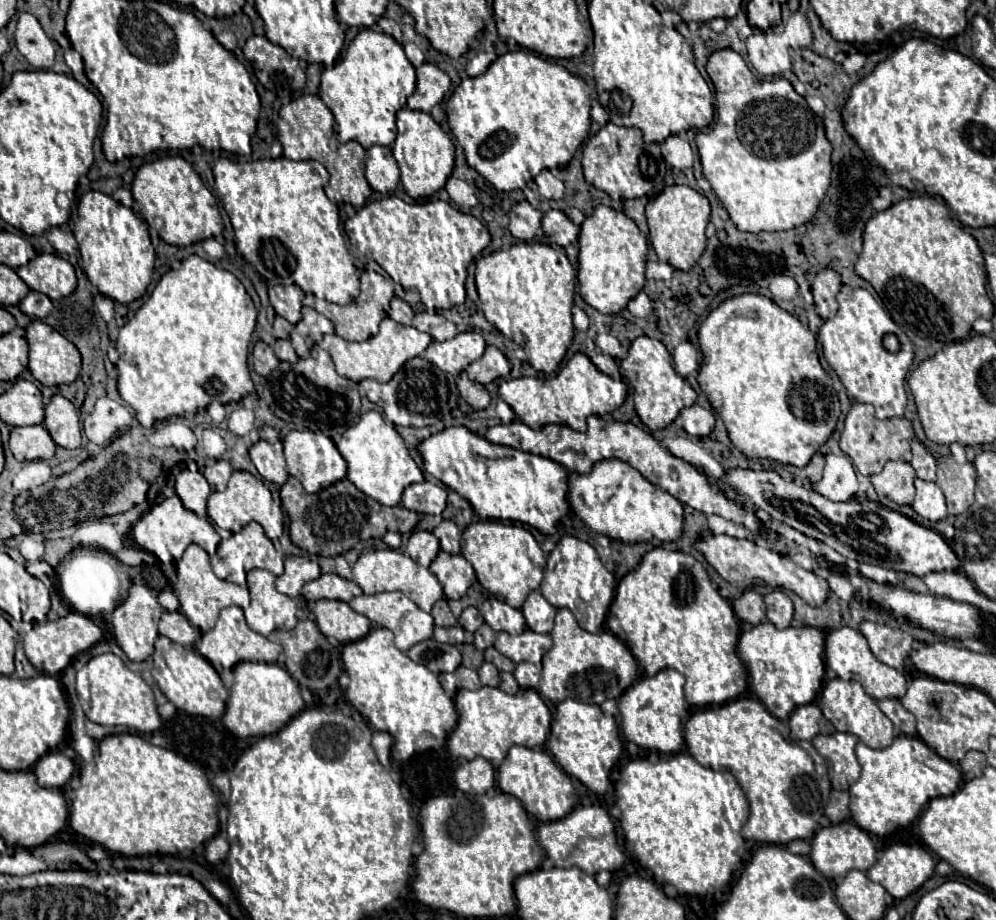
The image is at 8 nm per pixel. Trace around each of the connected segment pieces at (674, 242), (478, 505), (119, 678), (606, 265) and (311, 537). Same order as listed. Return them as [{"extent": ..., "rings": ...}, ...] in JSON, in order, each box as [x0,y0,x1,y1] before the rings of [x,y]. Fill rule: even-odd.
[{"extent":[647,185,709,271],"rings":[[[685,185],[665,187],[653,201],[647,203],[647,225],[649,241],[657,257],[679,271],[689,271],[705,251],[705,227],[709,223],[709,201]]]},{"extent":[419,427,569,535],"rings":[[[449,427],[431,435],[419,445],[419,451],[425,469],[467,499],[483,519],[519,521],[539,529],[543,535],[553,535],[561,519],[569,513],[569,471],[553,459],[493,445],[465,427]]]},{"extent":[81,653,161,733],"rings":[[[103,653],[93,657],[87,665],[87,681],[89,681],[89,697],[81,699],[81,707],[89,721],[99,725],[125,725],[133,727],[141,733],[153,733],[161,727],[161,719],[157,715],[155,697],[151,687],[113,653]]]},{"extent":[577,205,647,315],"rings":[[[599,205],[580,226],[577,279],[581,297],[603,315],[621,313],[645,285],[645,257],[647,239],[633,219],[621,211]]]},{"extent":[280,477,415,557],"rings":[[[289,477],[287,483],[280,488],[280,497],[283,507],[287,509],[287,515],[291,519],[289,535],[293,545],[321,557],[337,557],[347,553],[357,541],[363,539],[381,539],[387,531],[397,533],[409,533],[415,529],[415,513],[395,505],[385,507],[379,501],[371,499],[363,491],[359,491],[349,479],[337,481],[329,489],[321,493],[305,493],[303,485]]]}]

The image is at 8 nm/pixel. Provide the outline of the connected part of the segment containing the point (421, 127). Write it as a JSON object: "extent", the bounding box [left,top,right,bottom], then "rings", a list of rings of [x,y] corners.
{"extent":[393,107,455,199],"rings":[[[403,107],[397,113],[397,139],[393,143],[393,157],[400,169],[400,181],[407,195],[413,199],[431,197],[445,187],[455,165],[455,147],[449,135],[431,119],[429,113]]]}

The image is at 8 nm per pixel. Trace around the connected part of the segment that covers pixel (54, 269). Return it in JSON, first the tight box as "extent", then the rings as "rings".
{"extent":[17,253,77,299],"rings":[[[55,253],[37,255],[25,267],[19,267],[17,275],[29,289],[47,295],[49,299],[67,297],[77,287],[73,265]]]}

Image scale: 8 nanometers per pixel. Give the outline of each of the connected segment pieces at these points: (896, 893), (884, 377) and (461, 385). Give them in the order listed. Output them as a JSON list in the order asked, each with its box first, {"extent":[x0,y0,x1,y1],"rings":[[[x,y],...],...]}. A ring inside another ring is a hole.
[{"extent":[867,843,935,899],"rings":[[[895,843],[883,851],[881,859],[867,871],[867,877],[883,885],[895,899],[905,899],[933,875],[933,869],[935,861],[927,849]]]},{"extent":[819,285,913,419],"rings":[[[843,285],[837,293],[837,301],[839,309],[835,317],[827,319],[819,329],[819,341],[823,345],[827,363],[839,375],[853,403],[861,401],[873,405],[877,419],[903,417],[907,405],[905,377],[913,365],[913,343],[901,331],[901,327],[879,307],[869,291]],[[885,333],[895,333],[899,337],[901,349],[897,353],[891,353],[883,347]]]},{"extent":[457,371,491,409],"rings":[[[465,371],[457,377],[457,389],[459,389],[461,397],[463,397],[473,409],[487,409],[487,407],[489,407],[491,397],[489,397],[487,389],[485,389],[481,383],[471,381]]]}]

